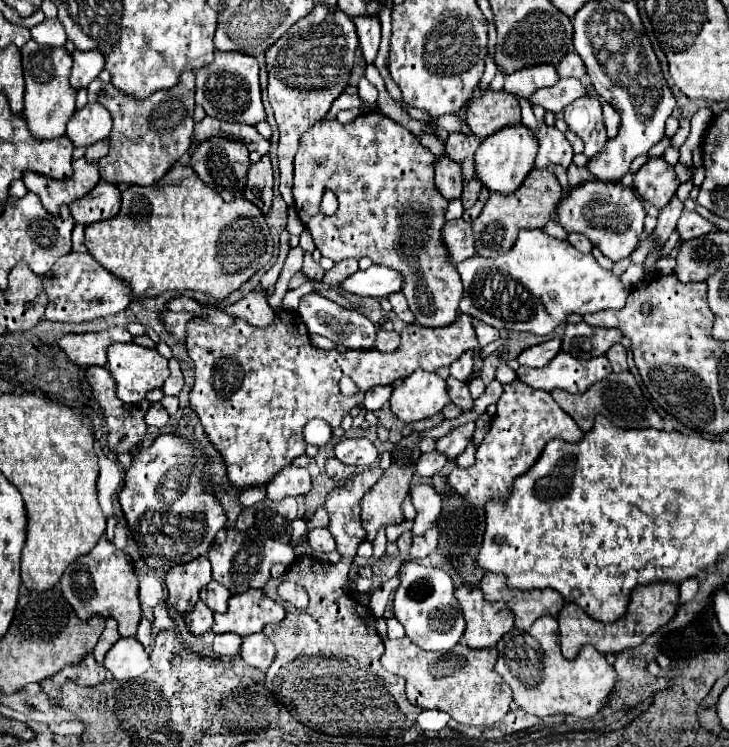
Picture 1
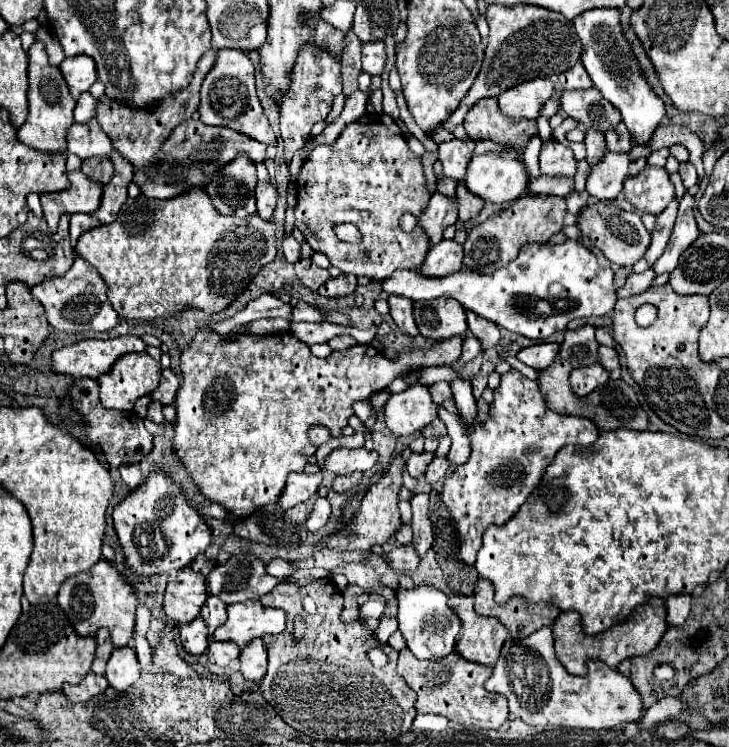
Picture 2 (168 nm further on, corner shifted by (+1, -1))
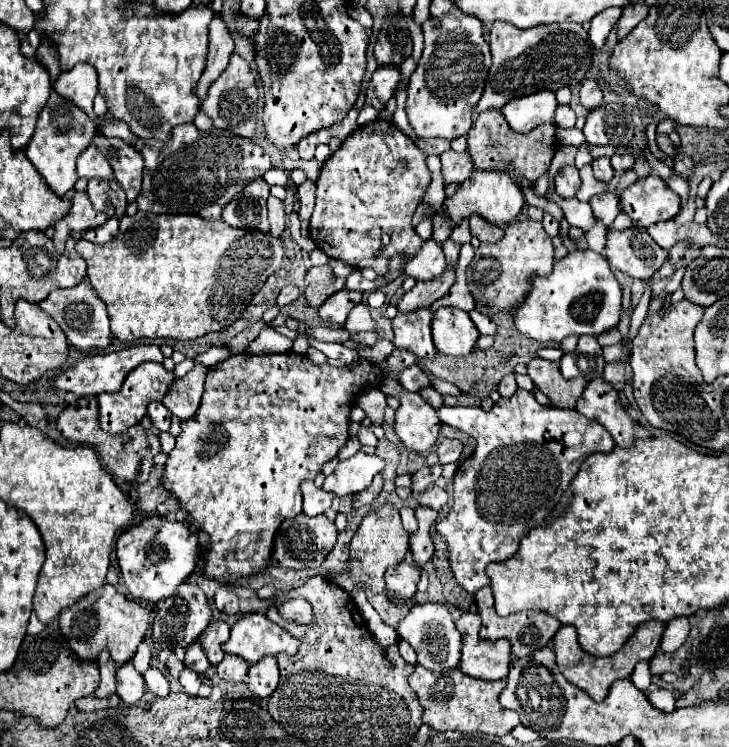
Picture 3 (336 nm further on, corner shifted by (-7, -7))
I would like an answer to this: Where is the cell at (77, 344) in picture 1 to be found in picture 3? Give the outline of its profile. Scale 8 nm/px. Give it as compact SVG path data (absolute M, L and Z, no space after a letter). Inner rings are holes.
M140 344L140 346L124 348L120 352L86 356L82 360L78 360L76 366L72 366L66 372L62 372L60 376L56 376L54 384L56 384L58 390L74 392L76 396L98 396L102 392L116 392L116 390L120 390L120 386L122 386L124 378L128 376L128 372L132 372L138 364L148 362L148 360L150 362L162 362L164 360L164 356L162 356L158 346L154 346L154 344Z

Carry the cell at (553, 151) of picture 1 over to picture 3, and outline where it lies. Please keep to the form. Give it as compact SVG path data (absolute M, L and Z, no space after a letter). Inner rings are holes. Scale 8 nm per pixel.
M572 164L560 168L560 172L554 176L554 184L556 184L556 192L558 192L562 198L574 198L576 190L580 188L578 168L572 166Z

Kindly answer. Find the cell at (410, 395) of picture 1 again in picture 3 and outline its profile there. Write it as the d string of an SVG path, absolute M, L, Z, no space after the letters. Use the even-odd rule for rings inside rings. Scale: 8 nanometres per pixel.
M392 377L382 379L380 390L389 396L398 396L400 408L396 410L396 436L412 452L426 452L434 446L440 434L438 412L422 400L420 394L408 392Z

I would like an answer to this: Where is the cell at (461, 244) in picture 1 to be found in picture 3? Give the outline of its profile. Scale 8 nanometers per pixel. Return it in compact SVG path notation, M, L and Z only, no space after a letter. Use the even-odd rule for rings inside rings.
M446 266L446 270L442 272L442 276L438 276L438 280L426 280L426 282L416 280L416 286L410 292L406 292L402 300L398 302L398 310L410 312L420 306L430 306L432 302L442 298L450 290L452 284L454 284L452 266Z

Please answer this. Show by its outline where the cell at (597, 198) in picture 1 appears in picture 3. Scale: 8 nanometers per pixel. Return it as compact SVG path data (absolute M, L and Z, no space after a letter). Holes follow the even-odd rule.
M610 228L604 250L612 268L640 280L648 280L668 256L668 252L660 248L644 228Z

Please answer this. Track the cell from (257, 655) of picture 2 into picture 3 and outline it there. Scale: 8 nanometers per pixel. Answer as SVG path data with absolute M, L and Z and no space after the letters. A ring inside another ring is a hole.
M266 656L266 660L260 660L258 664L252 664L248 670L248 678L246 678L248 688L260 696L266 698L274 692L274 688L278 686L278 664L274 656Z

